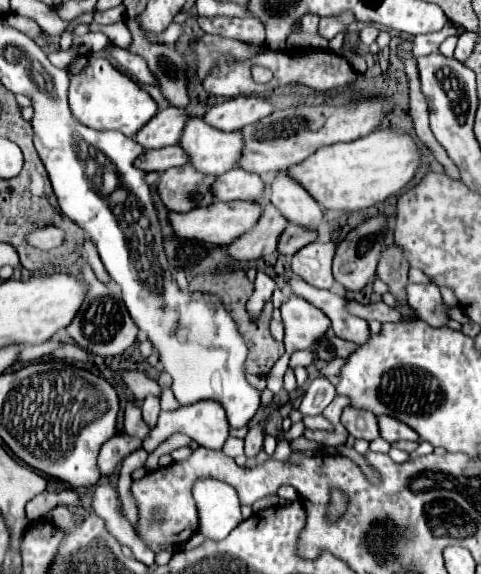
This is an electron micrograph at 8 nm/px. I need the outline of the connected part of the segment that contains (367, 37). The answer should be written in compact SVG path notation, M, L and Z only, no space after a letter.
M366 25L366 27L362 27L360 29L360 43L364 45L364 47L370 47L374 41L376 41L376 37L378 37L378 27L376 25Z

